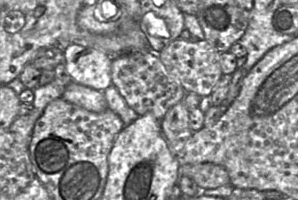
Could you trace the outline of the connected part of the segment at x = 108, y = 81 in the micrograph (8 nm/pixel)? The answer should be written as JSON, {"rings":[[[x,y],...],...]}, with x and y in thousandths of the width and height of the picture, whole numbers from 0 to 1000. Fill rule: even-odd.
{"rings":[[[258,220],[215,250],[215,320],[238,400],[336,455],[376,425],[376,290],[339,250]]]}

